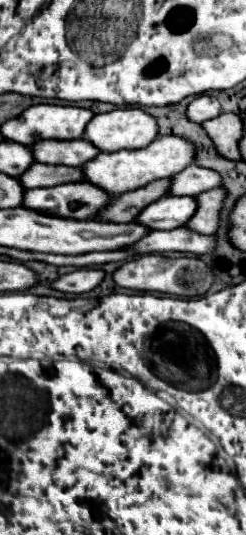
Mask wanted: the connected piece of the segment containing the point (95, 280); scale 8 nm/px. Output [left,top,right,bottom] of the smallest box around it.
[51,269,103,293]

